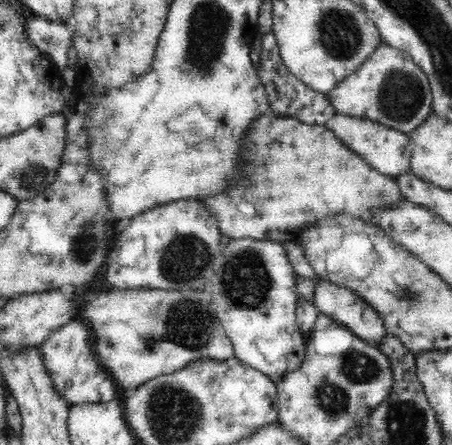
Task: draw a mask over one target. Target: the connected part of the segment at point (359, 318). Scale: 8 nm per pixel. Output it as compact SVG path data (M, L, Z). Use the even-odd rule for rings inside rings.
M320 277L315 279L313 304L318 312L331 317L364 342L378 343L388 334L382 318L362 298L348 288Z

